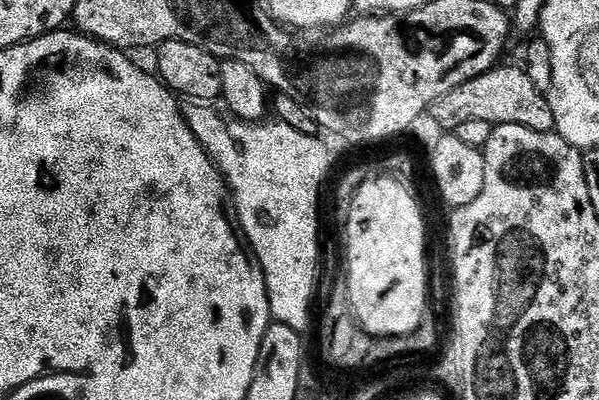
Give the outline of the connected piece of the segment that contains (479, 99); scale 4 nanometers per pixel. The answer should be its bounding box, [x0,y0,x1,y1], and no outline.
[432,64,554,133]

